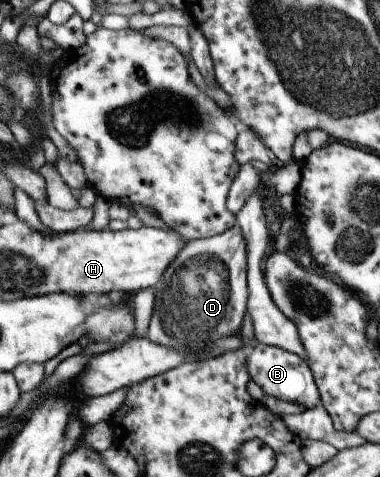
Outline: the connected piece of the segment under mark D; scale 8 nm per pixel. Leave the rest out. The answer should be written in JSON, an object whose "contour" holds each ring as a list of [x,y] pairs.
{"contour":[[[235,224],[226,232],[201,239],[190,241],[186,249],[182,249],[184,255],[190,255],[188,259],[180,259],[180,263],[170,265],[165,276],[155,286],[156,304],[152,320],[146,335],[154,343],[173,348],[183,353],[203,354],[217,340],[224,340],[226,336],[233,336],[239,332],[244,315],[247,314],[247,260],[246,249],[241,230]]]}

